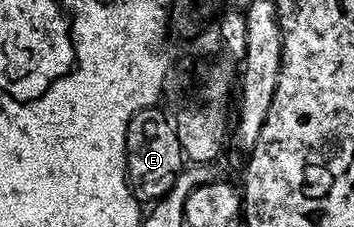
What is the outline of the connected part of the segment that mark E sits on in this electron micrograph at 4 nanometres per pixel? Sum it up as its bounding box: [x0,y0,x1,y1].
[126,107,186,204]

